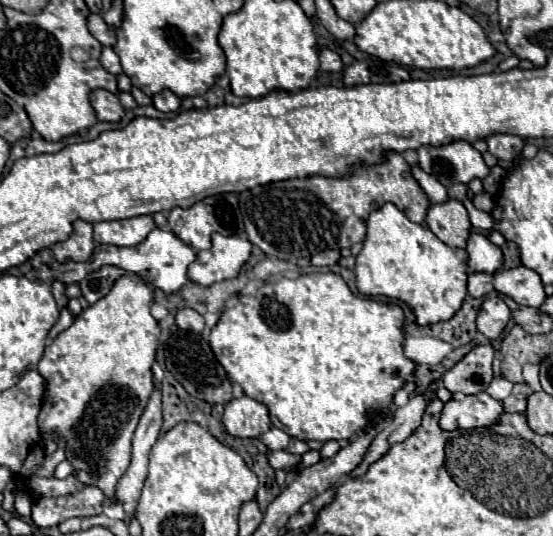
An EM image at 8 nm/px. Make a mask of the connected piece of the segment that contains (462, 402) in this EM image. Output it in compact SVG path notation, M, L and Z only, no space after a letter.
M479 392L473 396L461 396L451 398L443 412L439 426L443 430L457 430L457 428L481 428L499 424L503 414L503 404L495 398L491 398L487 392Z

